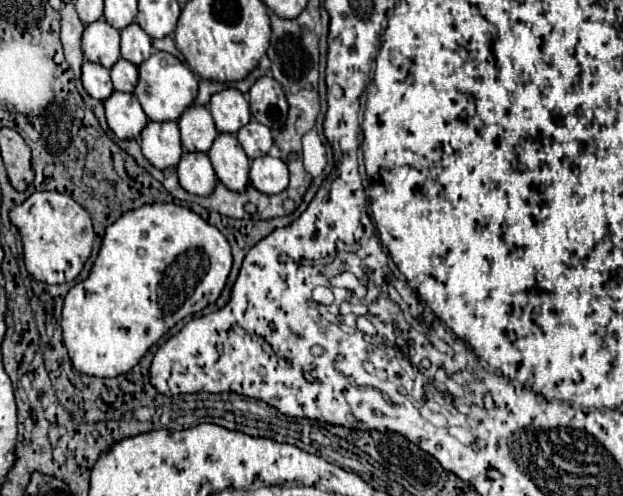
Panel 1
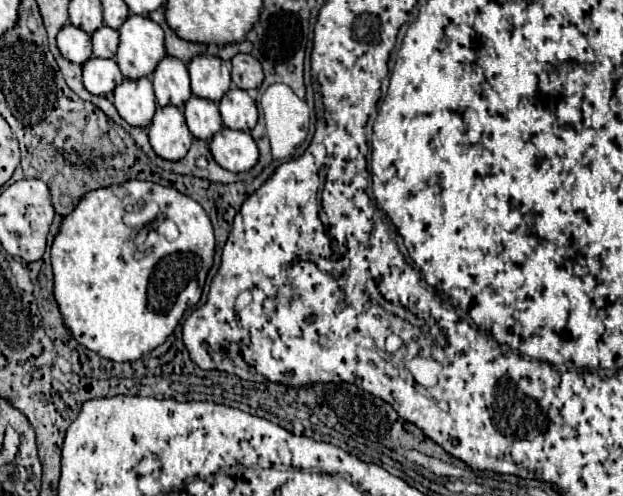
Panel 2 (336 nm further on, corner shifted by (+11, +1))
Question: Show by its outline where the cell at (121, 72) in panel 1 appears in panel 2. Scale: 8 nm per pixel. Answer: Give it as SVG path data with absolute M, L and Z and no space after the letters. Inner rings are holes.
M102 26L96 32L92 32L92 50L98 58L114 58L118 50L118 30L110 26Z

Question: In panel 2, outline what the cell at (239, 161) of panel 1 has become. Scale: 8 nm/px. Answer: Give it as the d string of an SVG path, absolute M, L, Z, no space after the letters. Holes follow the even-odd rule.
M194 94L184 104L184 118L192 136L202 140L208 140L208 134L212 134L212 130L220 130L222 126L218 104L214 100L200 98Z

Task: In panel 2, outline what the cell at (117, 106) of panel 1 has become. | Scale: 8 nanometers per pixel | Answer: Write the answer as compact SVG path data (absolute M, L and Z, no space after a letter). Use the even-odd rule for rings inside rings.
M88 58L82 64L82 72L84 72L84 86L88 92L92 94L102 94L102 96L110 96L112 90L122 82L122 74L120 68L114 60L110 58Z

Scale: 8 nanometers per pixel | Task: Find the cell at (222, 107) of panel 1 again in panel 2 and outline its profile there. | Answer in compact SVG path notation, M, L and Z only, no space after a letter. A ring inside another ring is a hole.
M194 56L188 62L192 94L218 102L232 86L228 62L218 56Z

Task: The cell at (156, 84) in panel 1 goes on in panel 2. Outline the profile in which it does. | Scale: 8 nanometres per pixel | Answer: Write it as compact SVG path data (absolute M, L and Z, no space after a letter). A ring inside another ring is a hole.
M130 14L120 26L120 46L116 64L124 78L142 78L152 74L152 66L166 54L164 30L148 16Z

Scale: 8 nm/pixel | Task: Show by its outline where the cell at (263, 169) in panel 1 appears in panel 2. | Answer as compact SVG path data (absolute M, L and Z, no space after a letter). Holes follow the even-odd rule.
M222 128L208 138L208 150L230 172L250 170L258 162L258 146L248 130Z

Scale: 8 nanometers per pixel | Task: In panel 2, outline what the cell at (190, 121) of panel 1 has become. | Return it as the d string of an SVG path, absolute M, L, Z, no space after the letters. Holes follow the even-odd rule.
M164 56L154 72L152 72L152 82L154 82L154 94L156 102L160 106L174 104L174 106L184 106L184 102L190 98L190 78L188 78L188 66L180 58L174 56Z

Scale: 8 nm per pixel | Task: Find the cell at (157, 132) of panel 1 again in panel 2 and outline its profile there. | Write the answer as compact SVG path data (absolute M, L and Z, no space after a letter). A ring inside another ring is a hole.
M124 78L114 88L112 94L114 94L114 106L128 124L148 126L148 122L152 122L152 114L156 112L156 98L150 78L140 80Z

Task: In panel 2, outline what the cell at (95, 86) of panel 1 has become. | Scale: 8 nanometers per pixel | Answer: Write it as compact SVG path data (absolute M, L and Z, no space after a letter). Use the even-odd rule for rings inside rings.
M66 24L56 36L58 48L64 58L68 58L74 64L84 64L92 56L92 44L90 44L90 34L84 30Z

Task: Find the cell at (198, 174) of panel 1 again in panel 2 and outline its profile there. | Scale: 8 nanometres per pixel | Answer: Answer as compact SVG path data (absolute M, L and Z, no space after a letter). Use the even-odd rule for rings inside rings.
M172 104L156 106L154 118L146 130L154 152L170 162L184 158L192 144L192 134L184 122L184 114Z

